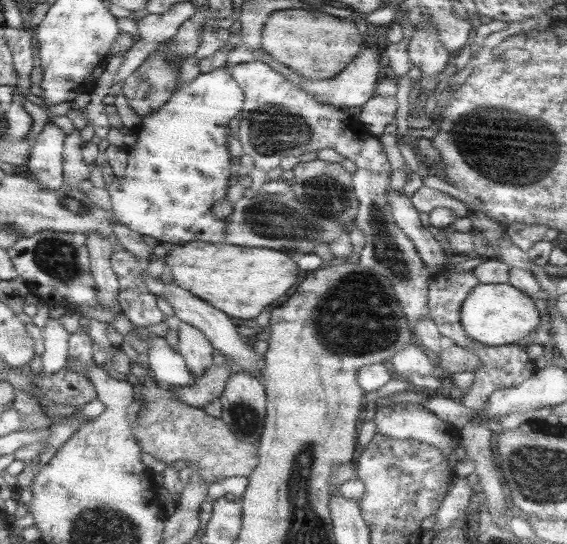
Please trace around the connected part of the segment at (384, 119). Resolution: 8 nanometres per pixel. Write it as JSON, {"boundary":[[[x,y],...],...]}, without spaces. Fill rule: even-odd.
{"boundary":[[[371,96],[361,105],[356,119],[372,136],[380,136],[385,125],[392,123],[395,109],[395,97]]]}

